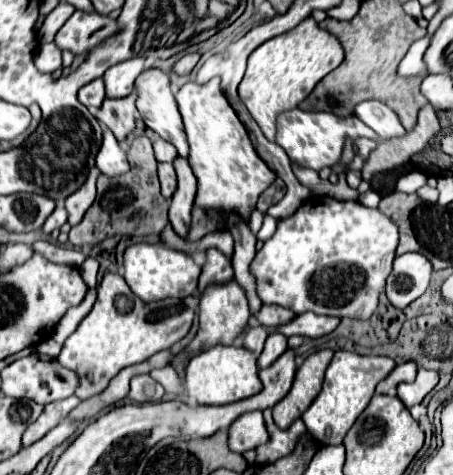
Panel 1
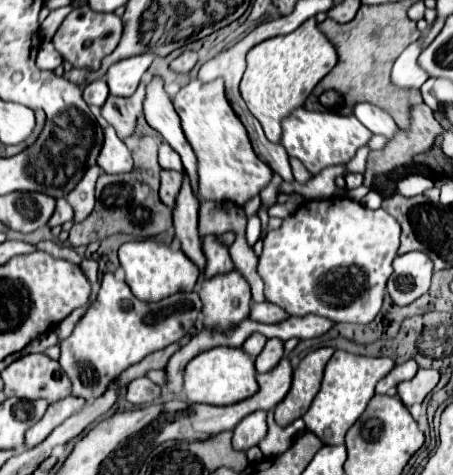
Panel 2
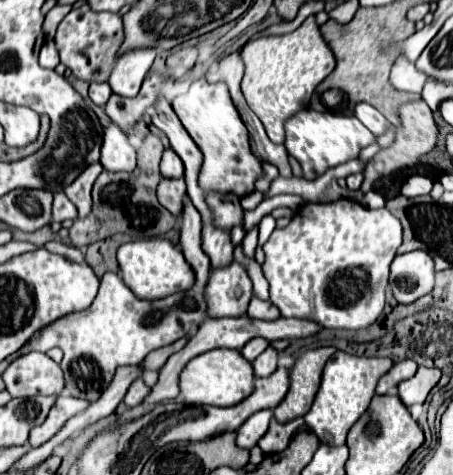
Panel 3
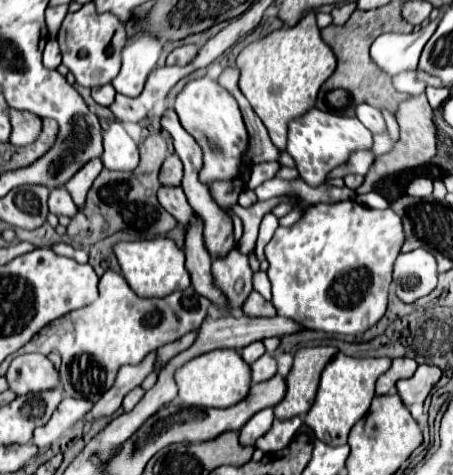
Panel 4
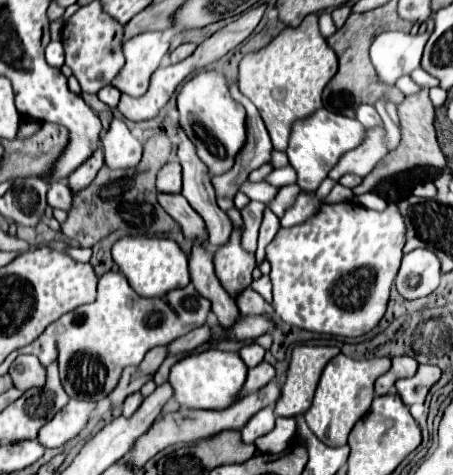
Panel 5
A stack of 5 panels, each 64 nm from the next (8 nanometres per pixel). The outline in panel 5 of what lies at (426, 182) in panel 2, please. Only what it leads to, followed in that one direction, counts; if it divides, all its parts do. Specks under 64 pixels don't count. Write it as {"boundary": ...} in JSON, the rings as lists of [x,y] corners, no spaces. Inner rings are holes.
{"boundary":[[[432,182],[420,183],[412,190],[412,194],[424,200],[431,200],[436,196],[437,189]]]}

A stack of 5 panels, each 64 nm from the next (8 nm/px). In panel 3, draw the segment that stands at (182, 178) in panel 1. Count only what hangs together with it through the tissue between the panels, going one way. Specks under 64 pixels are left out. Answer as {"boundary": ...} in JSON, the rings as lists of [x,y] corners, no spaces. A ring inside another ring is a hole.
{"boundary":[[[184,198],[184,208],[180,212],[180,248],[184,252],[184,258],[196,272],[196,286],[204,288],[210,276],[210,258],[204,254],[200,248],[200,230],[202,230],[202,220],[200,212],[192,206],[190,198]]]}

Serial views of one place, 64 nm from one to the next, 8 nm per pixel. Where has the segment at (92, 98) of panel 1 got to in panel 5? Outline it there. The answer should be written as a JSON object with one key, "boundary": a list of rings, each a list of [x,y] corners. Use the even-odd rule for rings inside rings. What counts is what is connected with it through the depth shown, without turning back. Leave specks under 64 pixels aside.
{"boundary":[[[106,86],[106,88],[98,90],[96,96],[98,96],[106,106],[110,106],[110,108],[114,108],[114,106],[116,106],[116,100],[120,100],[120,92],[118,92],[114,86]]]}

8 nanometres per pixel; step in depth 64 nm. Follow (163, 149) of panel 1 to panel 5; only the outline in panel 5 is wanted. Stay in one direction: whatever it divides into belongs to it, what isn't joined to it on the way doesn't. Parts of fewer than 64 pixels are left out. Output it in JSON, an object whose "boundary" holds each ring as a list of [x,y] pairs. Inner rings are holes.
{"boundary":[[[170,160],[160,168],[156,188],[160,192],[180,192],[180,188],[182,188],[182,170],[180,170],[178,160]]]}

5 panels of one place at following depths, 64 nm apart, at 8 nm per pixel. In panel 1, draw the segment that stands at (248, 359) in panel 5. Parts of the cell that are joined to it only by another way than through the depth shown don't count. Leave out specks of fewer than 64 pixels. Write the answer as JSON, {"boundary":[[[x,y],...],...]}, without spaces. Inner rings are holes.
{"boundary":[[[254,324],[252,328],[246,330],[246,334],[244,334],[244,338],[242,338],[242,344],[244,344],[244,348],[252,350],[252,352],[258,356],[258,354],[262,352],[262,348],[264,348],[266,336],[268,336],[268,332],[264,332],[264,326]]]}

